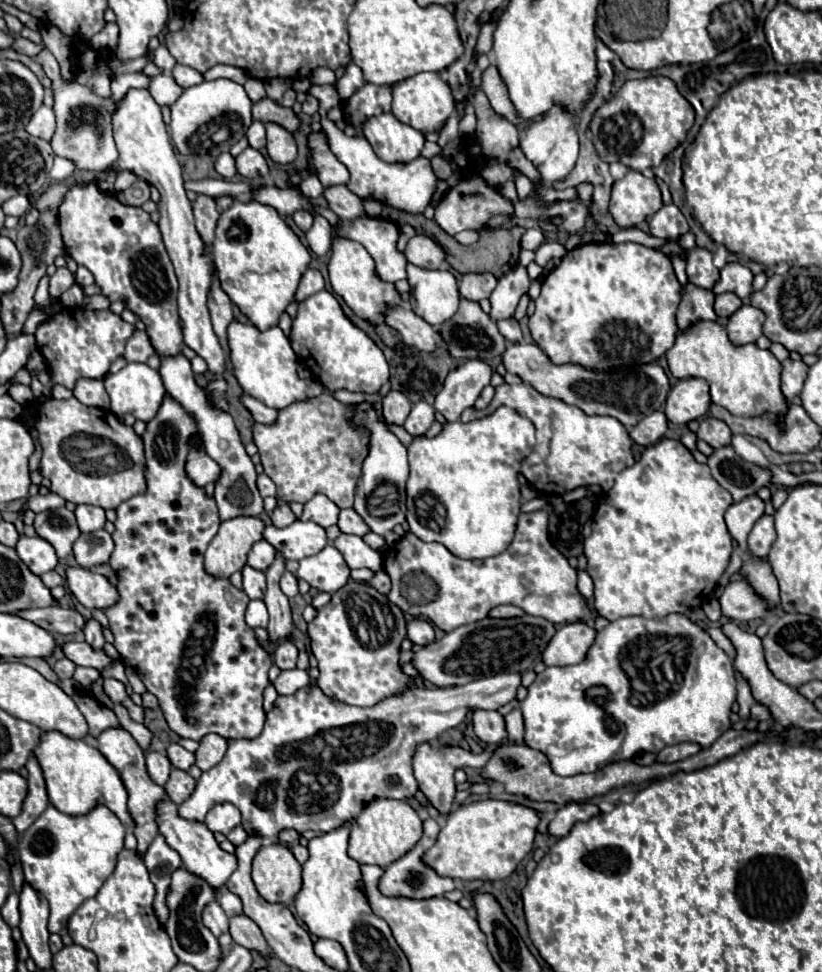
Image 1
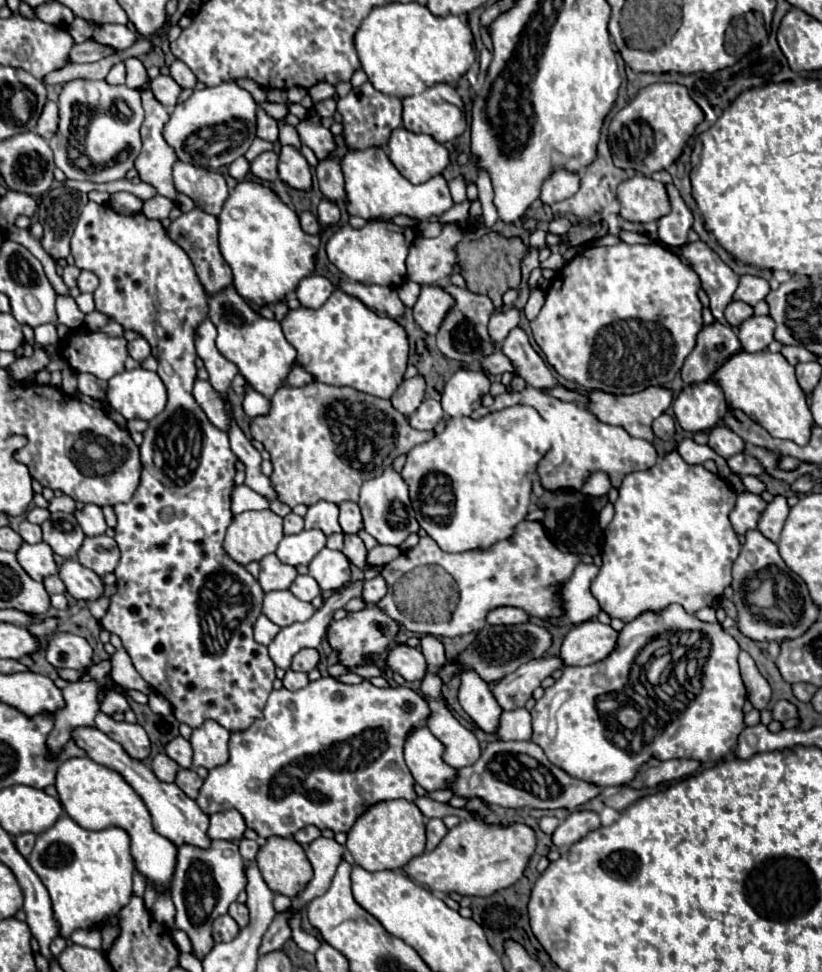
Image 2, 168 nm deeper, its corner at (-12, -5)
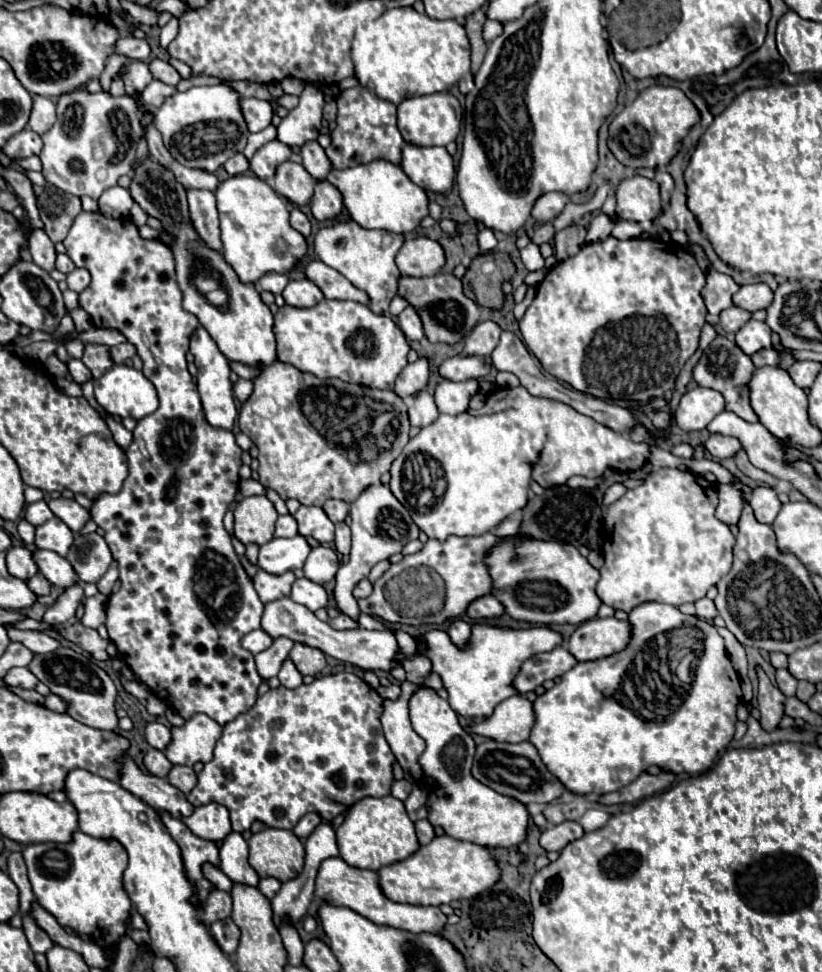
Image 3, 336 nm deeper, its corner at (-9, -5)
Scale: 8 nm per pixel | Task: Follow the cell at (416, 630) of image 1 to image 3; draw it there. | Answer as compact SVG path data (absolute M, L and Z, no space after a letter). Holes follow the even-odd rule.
M416 651L414 655L406 657L402 667L406 671L406 679L418 687L410 701L410 721L414 731L426 741L426 751L420 757L420 765L424 769L426 789L430 793L428 821L432 825L440 825L454 839L472 841L486 847L512 847L520 843L526 837L528 811L516 799L504 797L472 777L470 767L476 749L474 739L460 727L458 715L448 701L440 699L434 689L426 687L426 679L432 673L432 663L428 657Z

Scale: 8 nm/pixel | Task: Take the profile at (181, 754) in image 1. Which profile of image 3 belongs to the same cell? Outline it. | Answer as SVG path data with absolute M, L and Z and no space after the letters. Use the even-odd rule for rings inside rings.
M148 723L148 727L146 727L146 741L154 749L164 751L172 743L172 733L170 733L168 727L164 727L160 723Z

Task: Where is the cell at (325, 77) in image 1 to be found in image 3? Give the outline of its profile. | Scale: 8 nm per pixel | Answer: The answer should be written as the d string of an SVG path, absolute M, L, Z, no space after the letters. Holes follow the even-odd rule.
M306 83L298 107L294 107L278 125L278 141L288 147L302 147L308 141L316 141L322 129L324 93L318 85Z

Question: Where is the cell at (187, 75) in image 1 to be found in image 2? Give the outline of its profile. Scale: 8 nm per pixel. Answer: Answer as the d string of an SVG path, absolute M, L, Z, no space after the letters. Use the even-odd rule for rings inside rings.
M173 61L171 65L169 65L169 75L177 81L177 85L179 87L189 87L189 89L193 89L195 87L195 83L197 83L197 79L195 79L195 75L193 75L193 71L183 63L183 61Z

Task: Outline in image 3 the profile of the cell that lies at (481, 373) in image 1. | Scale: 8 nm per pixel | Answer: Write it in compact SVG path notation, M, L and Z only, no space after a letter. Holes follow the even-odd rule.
M476 379L466 381L442 381L436 387L436 405L440 413L458 415L468 411L470 399L478 393L480 385Z

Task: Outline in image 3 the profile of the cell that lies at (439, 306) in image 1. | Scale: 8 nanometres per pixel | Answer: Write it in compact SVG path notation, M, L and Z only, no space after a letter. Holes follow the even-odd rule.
M408 305L400 315L400 329L404 331L404 335L412 341L420 341L424 337L424 327L420 321L420 315L416 313L416 309L412 309L412 305Z

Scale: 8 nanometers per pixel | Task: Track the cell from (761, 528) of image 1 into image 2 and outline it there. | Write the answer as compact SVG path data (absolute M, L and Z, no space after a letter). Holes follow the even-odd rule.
M775 495L771 503L767 503L765 511L759 517L757 529L771 541L779 541L779 533L785 525L785 519L789 515L789 507L783 495Z

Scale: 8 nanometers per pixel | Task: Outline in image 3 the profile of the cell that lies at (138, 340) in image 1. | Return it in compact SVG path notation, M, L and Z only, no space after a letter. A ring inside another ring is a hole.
M122 343L122 345L116 345L116 347L112 347L110 349L110 353L112 353L112 359L114 359L114 363L124 363L124 359L132 359L134 355L136 355L136 347L132 345L132 343Z

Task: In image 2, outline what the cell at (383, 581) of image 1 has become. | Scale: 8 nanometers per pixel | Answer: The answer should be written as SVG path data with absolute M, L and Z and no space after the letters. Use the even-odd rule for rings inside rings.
M377 575L371 581L365 581L365 585L363 585L363 601L367 605L375 605L385 593L387 593L387 585L381 575Z

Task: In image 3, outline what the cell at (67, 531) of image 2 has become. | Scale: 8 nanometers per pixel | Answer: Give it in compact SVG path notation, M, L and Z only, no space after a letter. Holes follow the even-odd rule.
M52 517L50 521L36 527L36 547L40 549L48 549L66 557L72 547L72 541L74 533L58 517Z

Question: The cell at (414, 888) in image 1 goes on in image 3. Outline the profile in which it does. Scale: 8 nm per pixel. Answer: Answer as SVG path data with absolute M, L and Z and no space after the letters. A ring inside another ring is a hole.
M428 819L416 821L416 833L418 833L418 841L420 841L422 845L434 839L434 827L432 827L432 823L430 823Z

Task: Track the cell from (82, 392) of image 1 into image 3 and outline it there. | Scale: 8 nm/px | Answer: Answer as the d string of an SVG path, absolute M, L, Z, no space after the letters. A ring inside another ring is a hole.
M70 359L68 371L70 371L72 379L74 379L78 385L82 385L82 383L86 383L86 381L90 379L90 369L88 369L80 359Z

